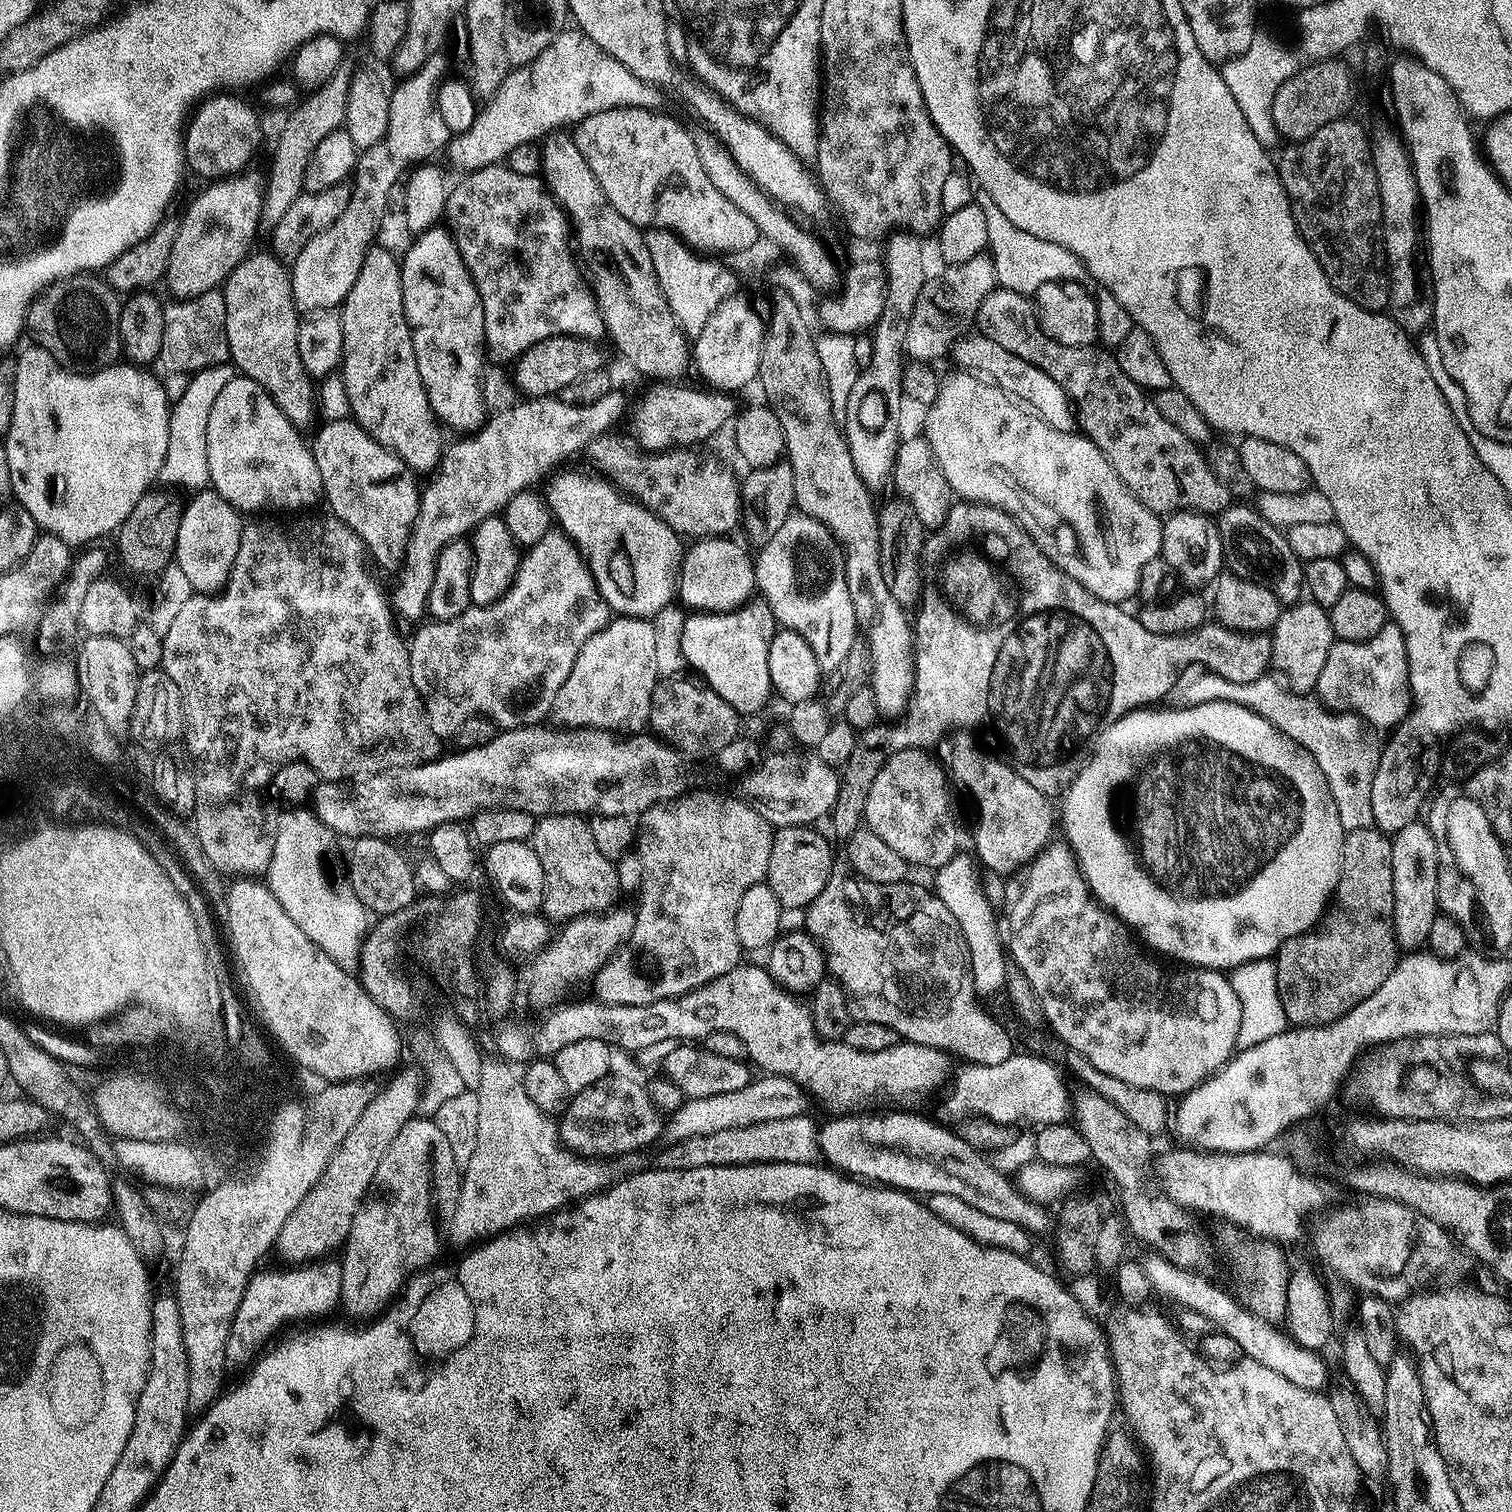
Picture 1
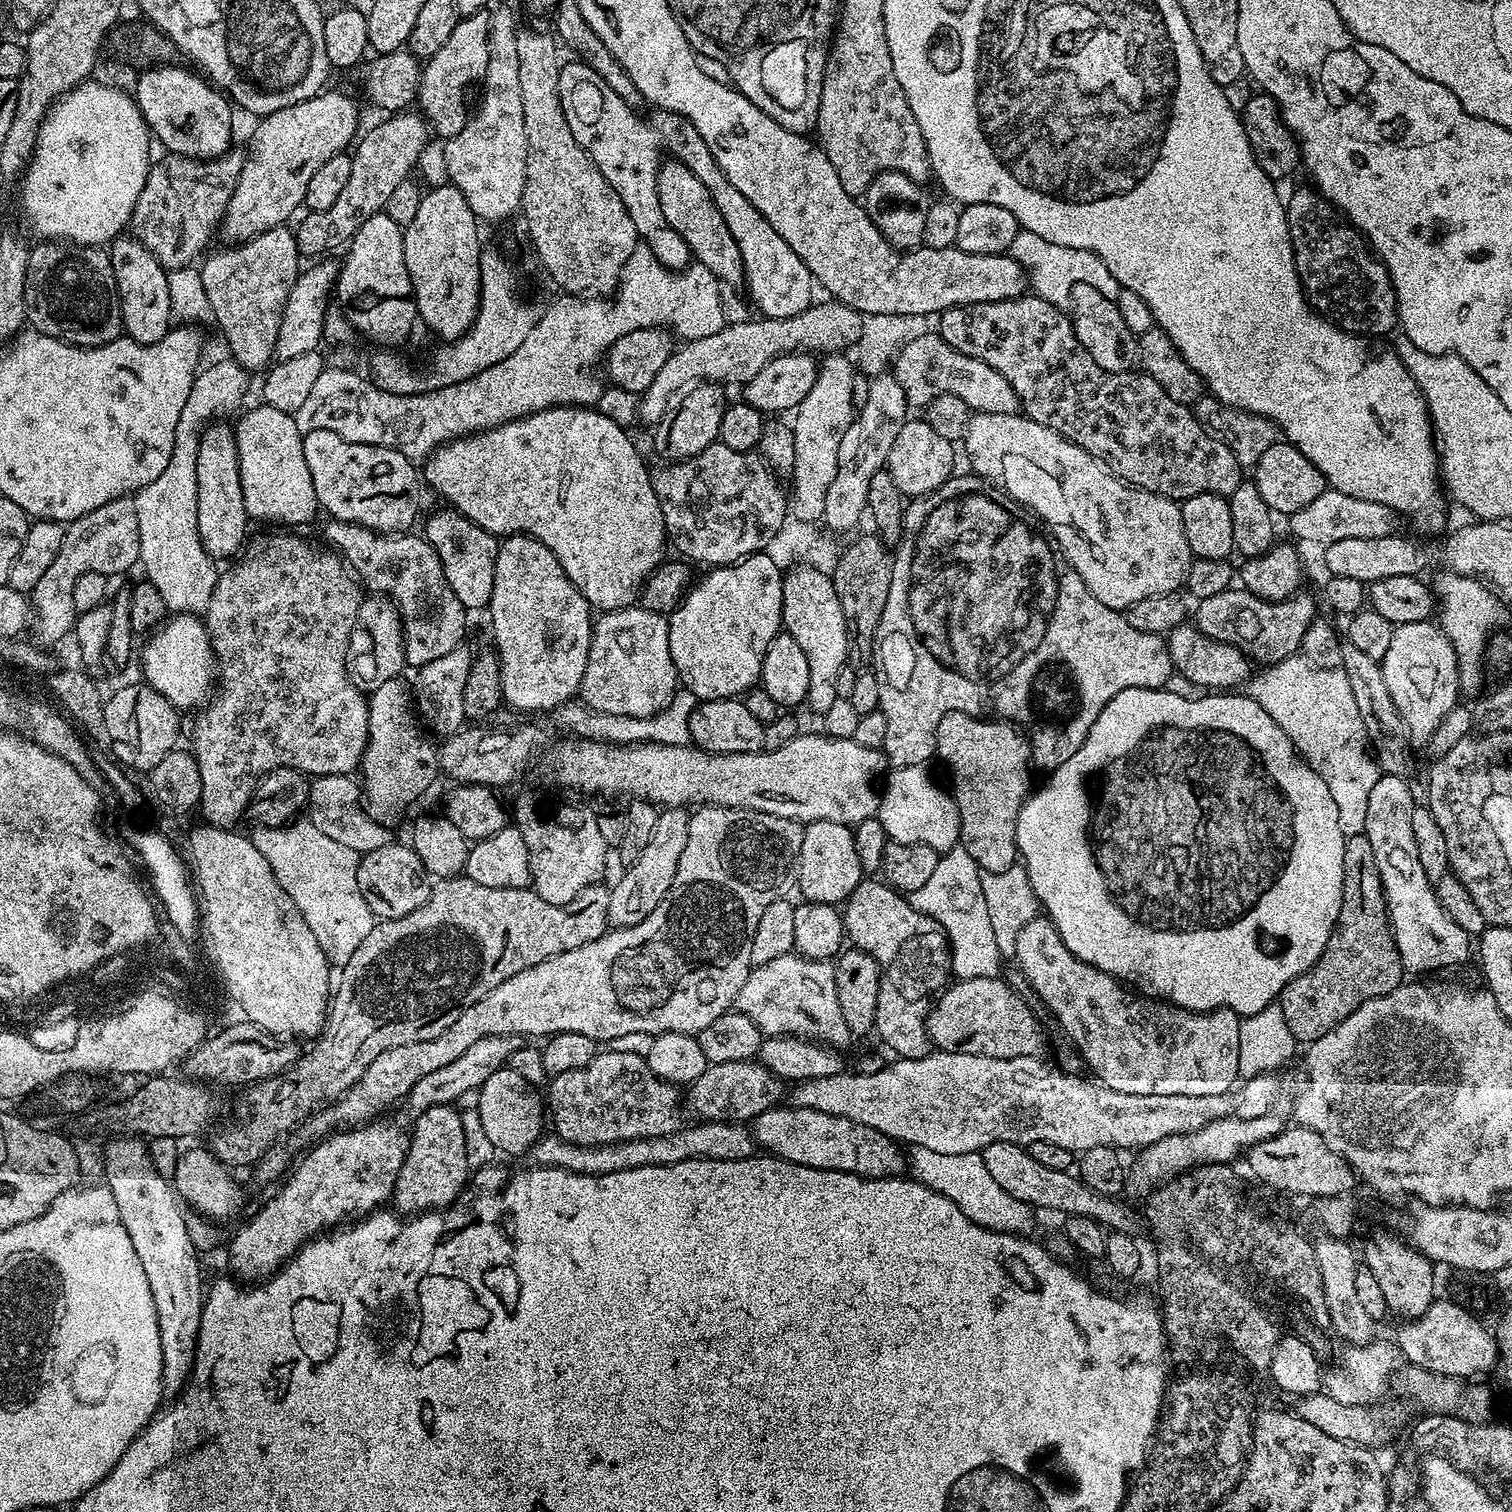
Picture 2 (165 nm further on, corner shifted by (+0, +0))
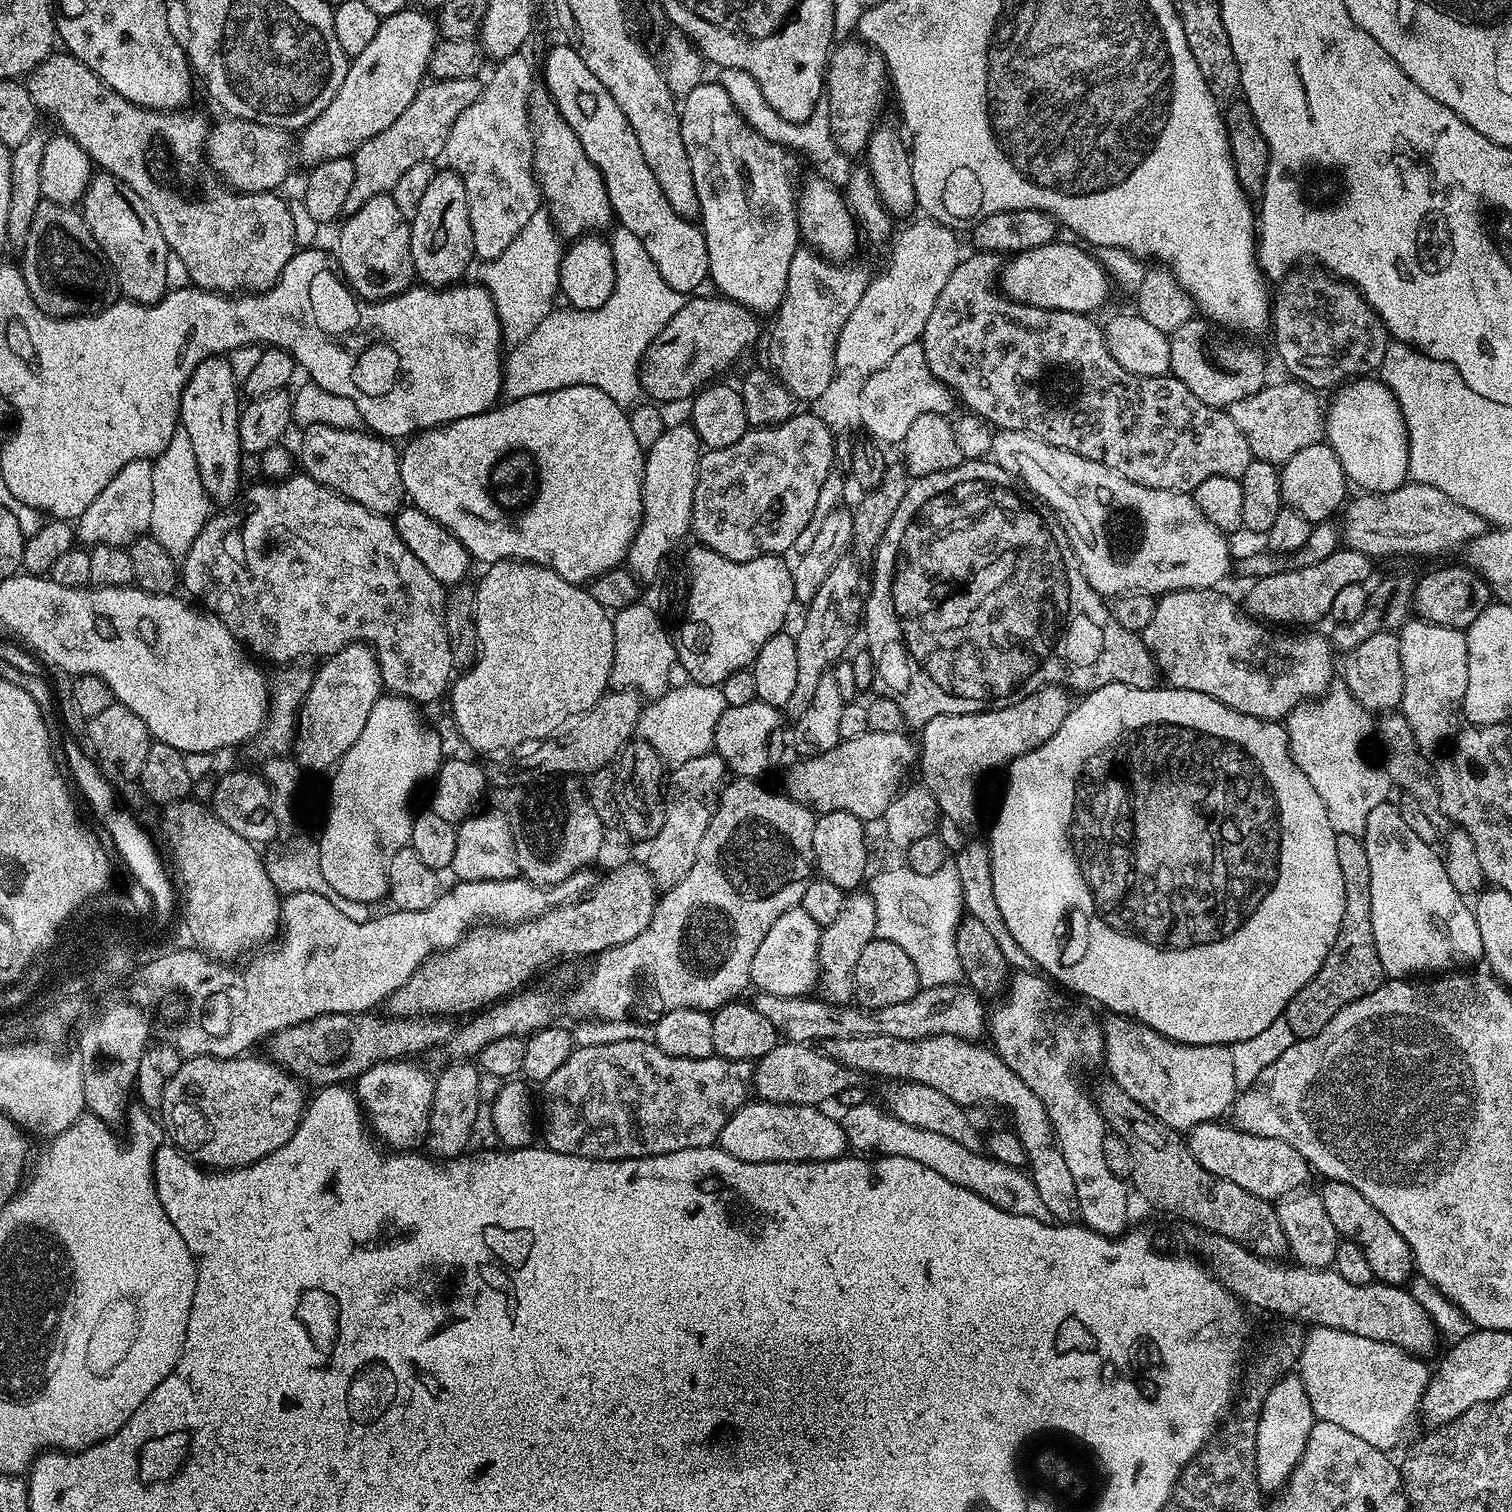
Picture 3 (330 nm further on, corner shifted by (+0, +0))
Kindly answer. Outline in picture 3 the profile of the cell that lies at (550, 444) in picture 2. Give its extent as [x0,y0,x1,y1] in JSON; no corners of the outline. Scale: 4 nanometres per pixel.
[400,386,645,585]

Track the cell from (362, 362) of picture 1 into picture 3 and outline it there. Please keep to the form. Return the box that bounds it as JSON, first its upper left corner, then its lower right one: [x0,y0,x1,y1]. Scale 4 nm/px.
[338,194,417,302]

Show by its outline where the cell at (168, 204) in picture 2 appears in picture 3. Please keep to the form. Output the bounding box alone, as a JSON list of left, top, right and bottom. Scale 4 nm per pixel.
[206,118,298,192]

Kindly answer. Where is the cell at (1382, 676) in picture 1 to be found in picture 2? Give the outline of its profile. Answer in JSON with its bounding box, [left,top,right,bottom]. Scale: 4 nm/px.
[1379,620,1462,746]

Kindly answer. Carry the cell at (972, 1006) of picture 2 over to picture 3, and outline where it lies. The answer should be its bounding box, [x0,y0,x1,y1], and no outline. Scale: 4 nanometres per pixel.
[754,985,986,1045]

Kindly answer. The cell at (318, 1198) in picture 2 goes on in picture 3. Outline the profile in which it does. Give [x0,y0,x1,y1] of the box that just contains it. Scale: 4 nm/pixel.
[354,1058,436,1152]

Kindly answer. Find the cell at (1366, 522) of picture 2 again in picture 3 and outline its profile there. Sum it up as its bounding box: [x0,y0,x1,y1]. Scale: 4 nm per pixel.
[1342,482,1486,558]

